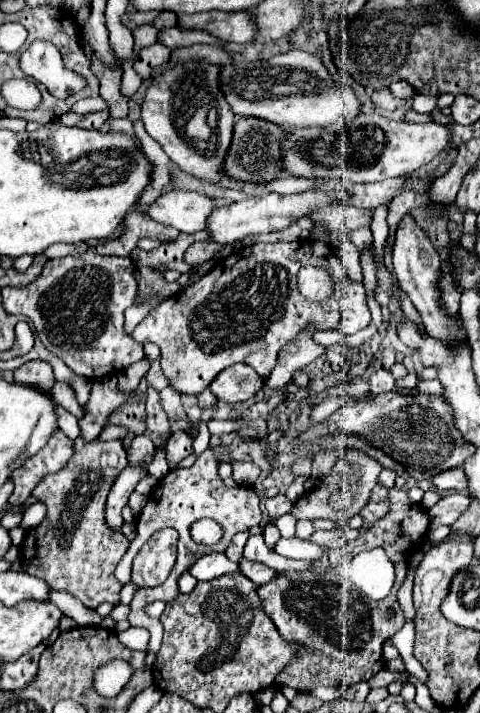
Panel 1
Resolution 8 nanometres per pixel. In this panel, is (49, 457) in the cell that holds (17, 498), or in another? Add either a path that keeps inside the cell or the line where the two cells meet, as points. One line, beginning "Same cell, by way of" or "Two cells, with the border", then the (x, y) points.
Same cell, by way of (39, 457)

